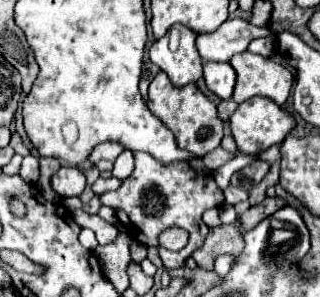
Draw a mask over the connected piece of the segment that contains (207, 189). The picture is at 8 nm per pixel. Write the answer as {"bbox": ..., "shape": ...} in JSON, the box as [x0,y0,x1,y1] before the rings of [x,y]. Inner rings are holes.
{"bbox":[100,151,224,269],"shape":[[[134,151],[134,161],[136,161],[134,173],[126,181],[122,181],[122,185],[116,191],[104,193],[100,199],[104,205],[114,209],[118,221],[126,227],[126,231],[136,241],[148,247],[158,247],[160,259],[166,269],[178,269],[192,255],[194,249],[202,247],[204,237],[208,233],[208,227],[202,221],[202,213],[208,207],[220,207],[224,201],[224,193],[216,185],[212,175],[196,173],[186,161],[162,165],[150,153],[144,153],[144,151]],[[168,227],[180,227],[190,233],[188,245],[184,249],[168,251],[158,245],[160,231]]]}

